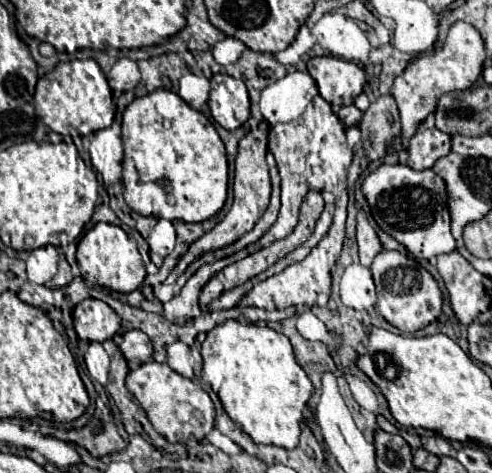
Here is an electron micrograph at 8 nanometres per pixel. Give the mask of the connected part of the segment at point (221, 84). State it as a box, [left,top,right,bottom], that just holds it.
[209,73,251,129]

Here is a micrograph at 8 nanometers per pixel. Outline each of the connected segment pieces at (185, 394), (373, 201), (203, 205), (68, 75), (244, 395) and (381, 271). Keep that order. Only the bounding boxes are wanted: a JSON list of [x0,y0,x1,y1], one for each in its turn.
[[125,361,215,443],[361,165,455,259],[123,89,227,223],[33,59,116,174],[203,321,313,449],[373,251,441,331]]

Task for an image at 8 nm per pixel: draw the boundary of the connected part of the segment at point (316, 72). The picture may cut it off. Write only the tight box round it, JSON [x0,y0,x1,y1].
[307,55,365,107]

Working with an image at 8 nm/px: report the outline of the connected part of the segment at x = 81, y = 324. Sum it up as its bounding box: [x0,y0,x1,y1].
[73,299,119,343]

